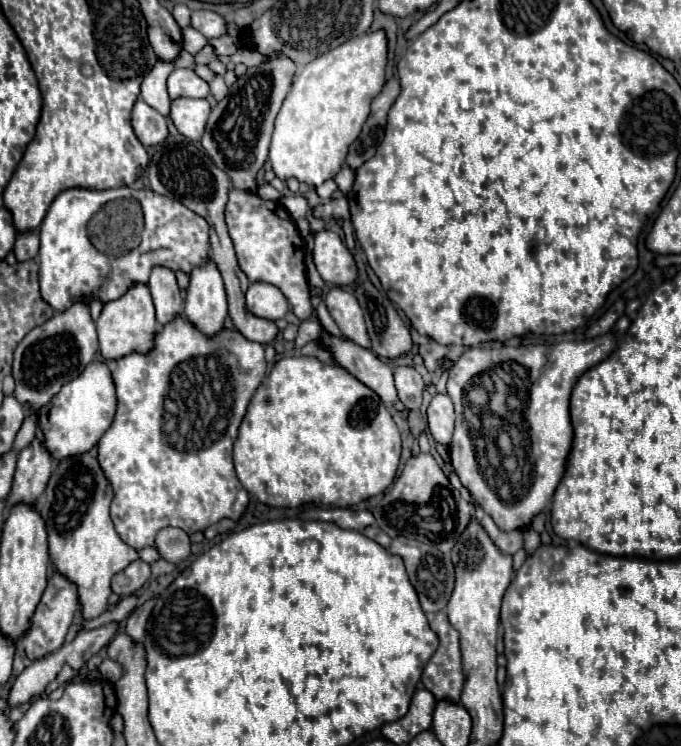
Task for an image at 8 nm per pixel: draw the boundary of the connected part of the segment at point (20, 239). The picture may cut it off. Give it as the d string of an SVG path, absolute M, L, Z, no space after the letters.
M25 232L17 236L13 254L19 262L25 262L29 258L37 258L39 254L39 234L37 232Z

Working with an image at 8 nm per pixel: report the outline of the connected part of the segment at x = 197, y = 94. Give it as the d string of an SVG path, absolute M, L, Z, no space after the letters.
M175 68L173 74L167 80L167 90L169 90L169 98L207 98L209 94L209 84L205 80L201 80L193 70L187 68Z

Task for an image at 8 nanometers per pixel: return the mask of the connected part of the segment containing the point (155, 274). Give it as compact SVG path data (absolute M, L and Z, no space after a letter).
M163 266L153 268L149 278L149 292L153 296L159 326L165 326L169 318L177 318L177 314L183 314L181 292L175 280L175 274L169 268L163 268Z

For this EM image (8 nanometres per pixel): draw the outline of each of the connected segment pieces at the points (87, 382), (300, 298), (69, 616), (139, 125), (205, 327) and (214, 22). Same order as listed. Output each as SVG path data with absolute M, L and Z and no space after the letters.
M101 362L89 364L75 380L65 384L61 392L41 408L39 428L43 432L43 442L49 454L61 462L61 458L73 458L73 454L85 454L97 446L99 438L111 426L115 416L115 386L109 368Z
M231 188L227 208L225 208L225 222L237 252L239 268L247 274L247 278L251 282L265 282L277 286L285 294L291 312L301 322L309 320L313 314L313 306L311 306L309 282L307 282L305 262L303 262L305 242L293 218L285 210L285 206L275 200L265 200L257 192Z
M53 572L49 578L49 584L41 596L41 602L33 614L33 624L29 628L29 632L21 638L21 644L25 648L25 654L31 662L41 660L53 652L57 652L63 644L65 644L65 636L69 626L73 624L73 616L79 608L79 600L77 600L77 590L75 584L71 584L67 578L63 578L61 574Z
M139 98L139 100L135 102L135 106L133 106L131 124L133 124L135 136L139 138L139 142L141 142L145 148L157 146L157 144L165 142L165 138L169 136L165 118L163 118L157 110L153 110L151 106L147 106L141 98Z
M207 262L191 272L189 290L185 300L185 318L201 330L201 334L219 334L227 318L227 296L223 278L215 262Z
M209 10L191 12L191 26L199 30L207 40L219 38L225 34L225 18Z

